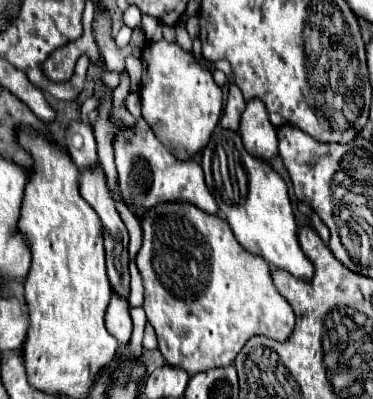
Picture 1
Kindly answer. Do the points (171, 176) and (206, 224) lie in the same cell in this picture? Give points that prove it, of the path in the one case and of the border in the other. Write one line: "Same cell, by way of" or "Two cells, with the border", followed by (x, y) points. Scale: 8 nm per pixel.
Two cells, with the border (139, 218), (154, 205), (170, 201), (187, 201), (208, 213), (218, 213)

